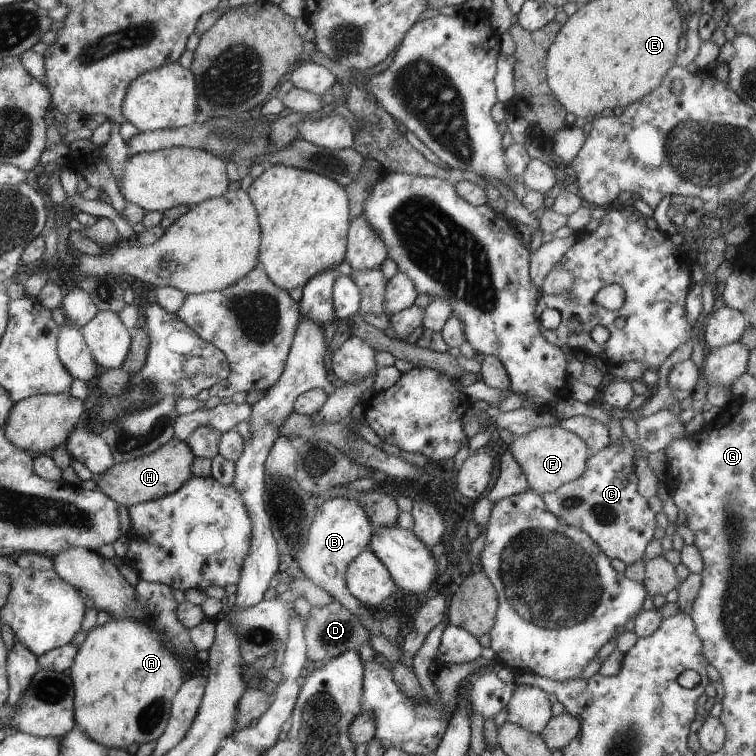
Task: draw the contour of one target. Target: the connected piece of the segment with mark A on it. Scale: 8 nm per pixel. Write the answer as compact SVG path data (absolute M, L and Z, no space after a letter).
M133 618L110 619L104 625L92 627L87 633L86 638L79 646L74 662L71 666L71 679L73 680L75 690L75 719L76 723L84 727L86 734L96 742L110 747L112 749L126 749L131 744L139 746L150 741L155 741L164 732L171 715L171 706L174 695L186 680L189 672L185 670L185 666L175 657L174 653L163 643L161 636L151 629L144 621Z

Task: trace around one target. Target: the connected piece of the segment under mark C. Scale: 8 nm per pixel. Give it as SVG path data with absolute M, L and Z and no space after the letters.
M624 434L619 441L611 441L606 448L590 456L586 461L584 472L577 479L559 486L556 490L541 493L550 512L567 525L586 531L600 545L608 558L619 558L626 565L644 561L646 547L653 539L656 530L655 514L648 507L648 499L639 493L639 480L632 458L633 444Z

